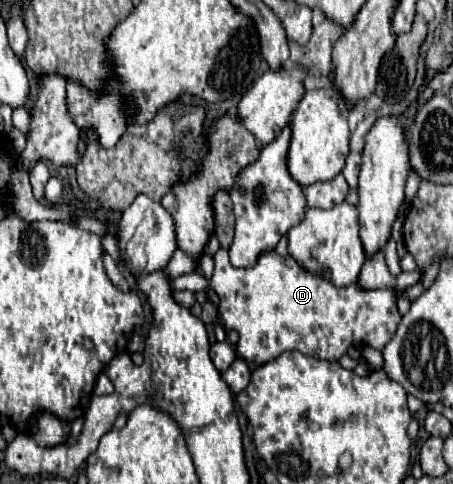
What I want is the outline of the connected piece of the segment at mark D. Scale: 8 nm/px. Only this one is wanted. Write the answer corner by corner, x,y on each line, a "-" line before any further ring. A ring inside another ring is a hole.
219,248
211,280
201,274
183,274
173,278
171,288
195,292
195,286
207,284
213,286
221,300
219,316
223,326
239,332
239,356
253,366
265,364
285,350
297,350
305,356
317,356
321,360
339,360
349,346
361,344
383,350
395,336
401,320
391,288
369,292
361,290
357,284
337,288
329,280
305,272
291,256
281,258
277,252
263,254
251,268
235,268
229,262
227,250
-
307,334
317,336
315,350
307,348

